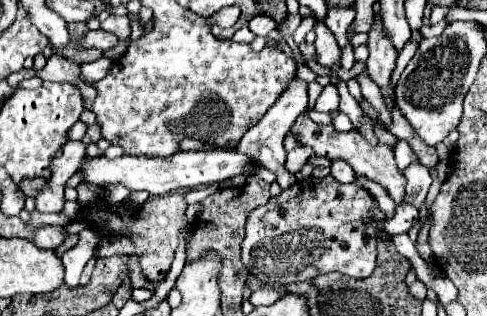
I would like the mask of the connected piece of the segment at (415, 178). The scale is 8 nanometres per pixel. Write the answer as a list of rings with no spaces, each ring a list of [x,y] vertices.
[[[410,164],[406,170],[404,170],[404,176],[408,180],[406,184],[406,198],[404,202],[406,204],[412,204],[416,208],[420,208],[424,204],[424,198],[428,194],[428,188],[432,184],[432,178],[428,174],[428,170],[422,166],[422,164]]]

